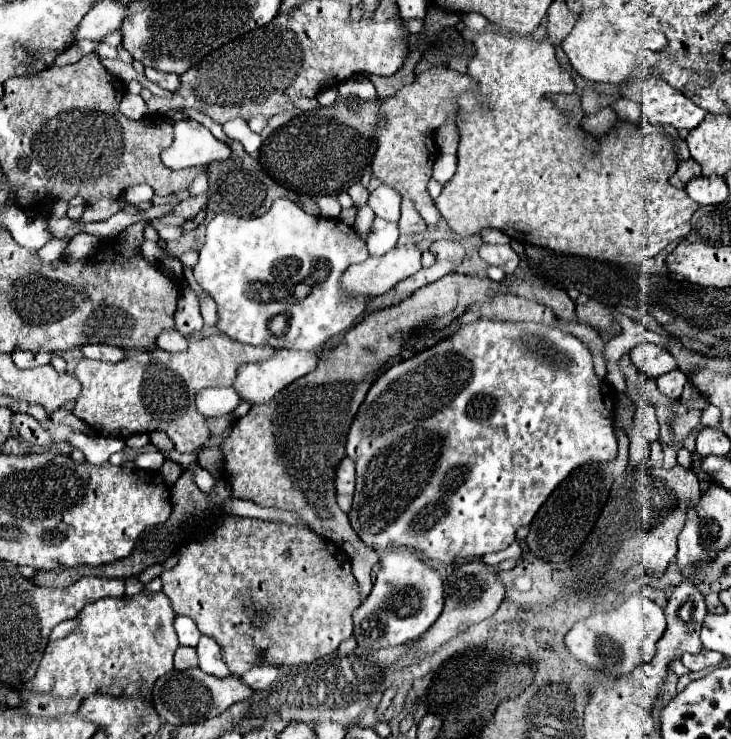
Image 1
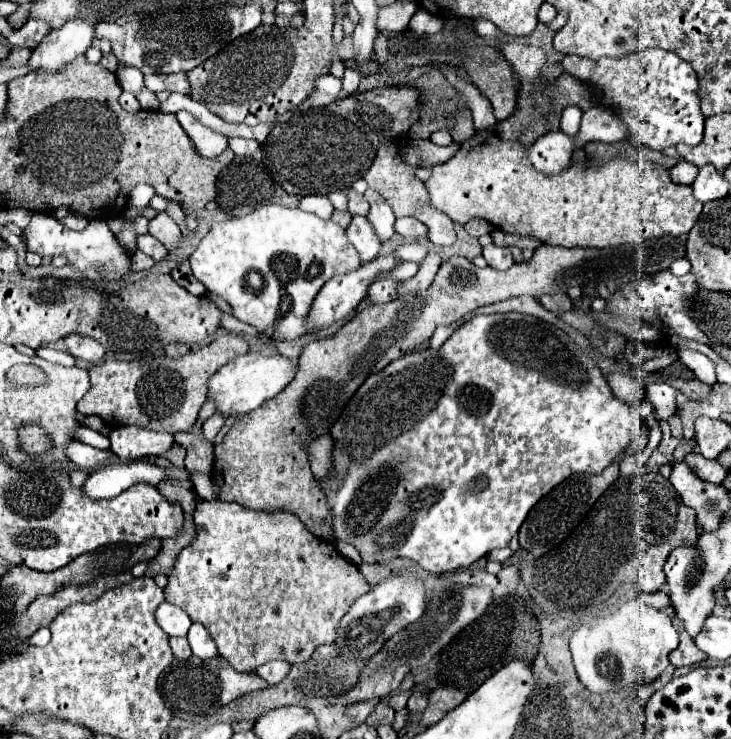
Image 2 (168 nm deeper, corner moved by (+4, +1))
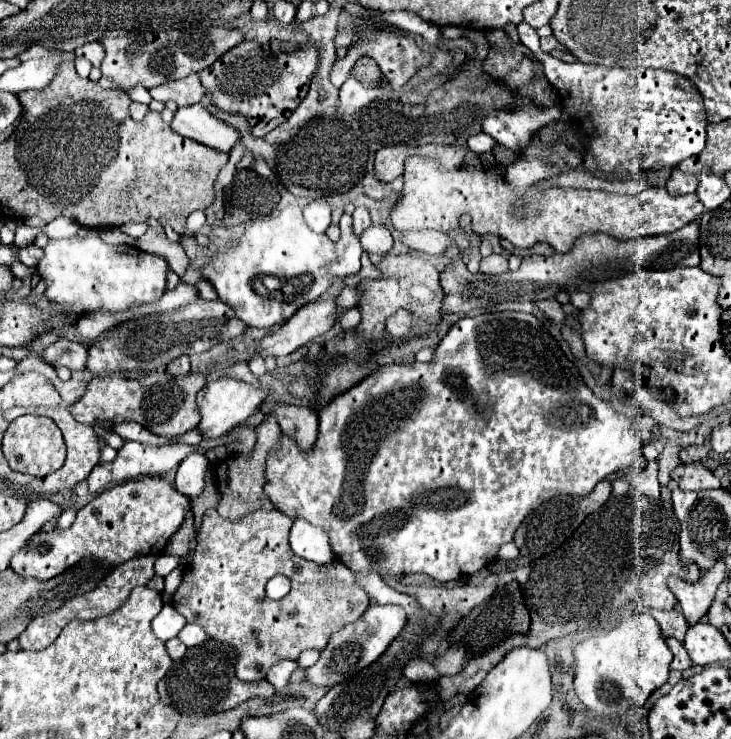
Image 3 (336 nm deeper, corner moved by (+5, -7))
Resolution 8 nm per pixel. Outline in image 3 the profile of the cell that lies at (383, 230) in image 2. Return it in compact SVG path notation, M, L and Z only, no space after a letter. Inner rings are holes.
M373 222L361 234L361 246L369 254L387 254L393 248L391 230L385 224L381 224L381 222Z

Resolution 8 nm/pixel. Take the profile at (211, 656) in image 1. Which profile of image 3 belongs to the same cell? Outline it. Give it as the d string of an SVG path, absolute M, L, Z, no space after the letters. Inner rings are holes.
M185 624L185 628L179 632L179 638L189 648L207 642L207 634L205 634L205 630L199 624Z

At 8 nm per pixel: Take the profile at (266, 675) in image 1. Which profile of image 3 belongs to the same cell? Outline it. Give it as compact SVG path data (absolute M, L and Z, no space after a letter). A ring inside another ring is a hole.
M283 660L283 662L277 662L269 672L267 672L267 682L275 686L275 690L283 690L289 682L289 676L293 674L293 670L297 668L297 662L293 660Z

